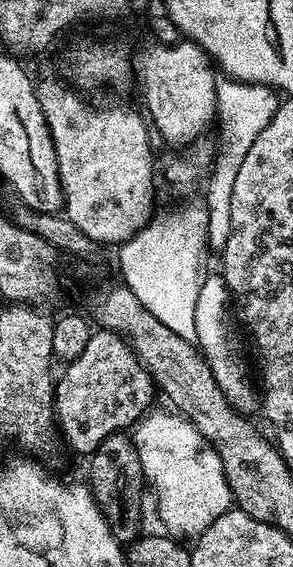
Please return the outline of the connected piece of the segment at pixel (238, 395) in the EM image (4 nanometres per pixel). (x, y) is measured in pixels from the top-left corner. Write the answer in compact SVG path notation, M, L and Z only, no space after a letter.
M208 275L198 291L198 303L194 307L194 321L196 323L196 338L198 348L205 361L208 362L210 371L218 383L218 387L228 398L229 404L237 410L257 408L258 389L254 384L254 377L248 374L248 365L232 338L232 325L227 321L228 305L230 309L230 294L223 276Z

